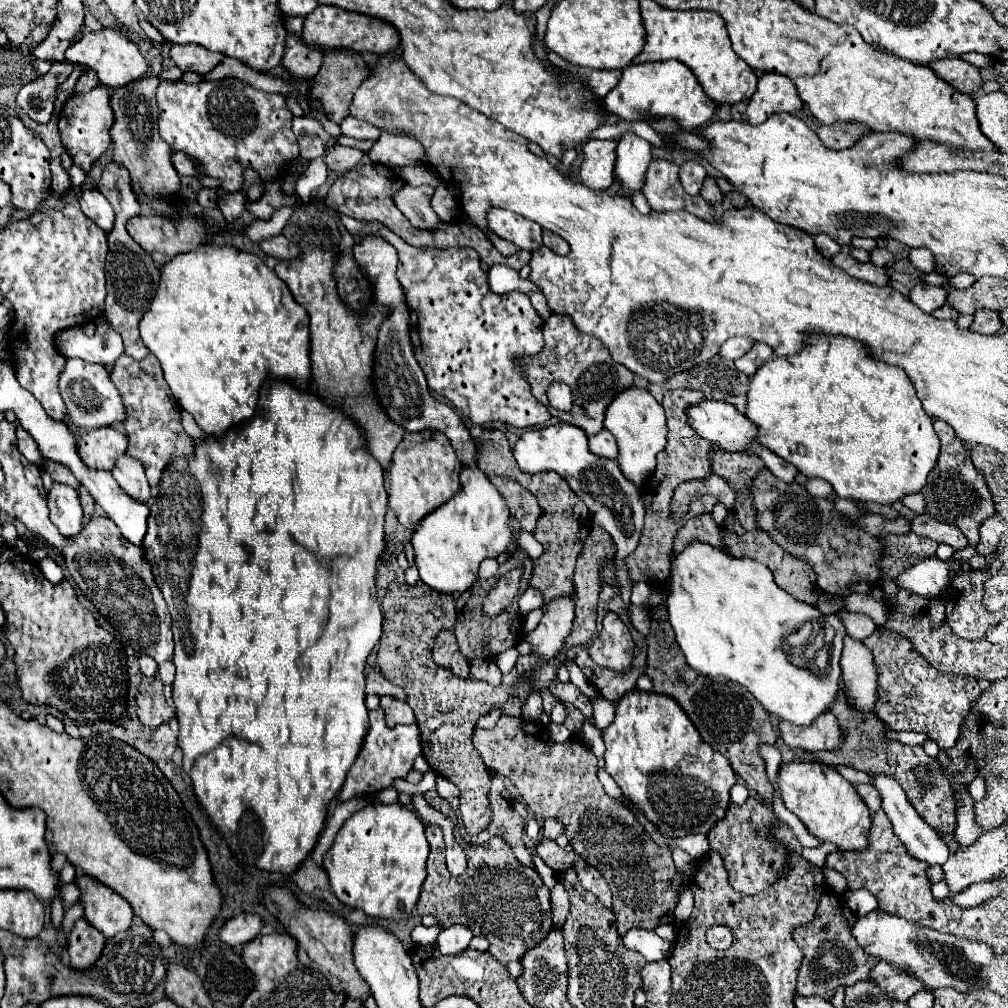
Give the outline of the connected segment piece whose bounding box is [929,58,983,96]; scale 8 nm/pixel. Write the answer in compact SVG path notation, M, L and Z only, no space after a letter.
M949 58L949 60L937 60L935 64L929 64L945 82L949 82L953 88L957 88L963 94L973 96L981 90L983 78L979 68L971 66L969 62L961 58Z

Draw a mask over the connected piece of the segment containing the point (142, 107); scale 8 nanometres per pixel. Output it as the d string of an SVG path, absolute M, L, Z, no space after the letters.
M151 76L151 78L135 80L125 88L113 90L113 98L111 98L111 108L115 112L115 124L111 128L113 162L129 170L133 192L141 196L143 202L155 214L167 216L173 222L177 222L181 216L177 204L181 196L181 180L171 164L171 148L159 136L159 128L157 128L159 108L155 98L157 86L159 86L159 78Z

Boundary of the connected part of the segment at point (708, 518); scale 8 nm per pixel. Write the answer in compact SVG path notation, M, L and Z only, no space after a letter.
M701 514L697 518L687 520L685 526L679 528L679 532L677 532L673 550L681 552L693 540L715 544L715 548L723 548L725 546L725 544L721 544L721 532L719 532L719 526L717 526L717 522L713 520L711 514Z

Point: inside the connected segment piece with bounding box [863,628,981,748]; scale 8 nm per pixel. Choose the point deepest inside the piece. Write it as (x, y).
(913, 696)

